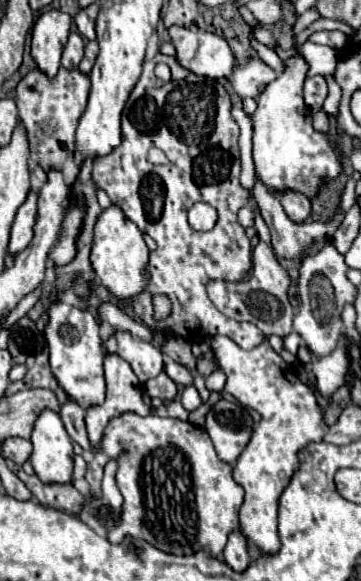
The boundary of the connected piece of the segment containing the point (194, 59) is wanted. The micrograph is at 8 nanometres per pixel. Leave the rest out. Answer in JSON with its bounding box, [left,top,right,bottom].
[168,26,234,78]

